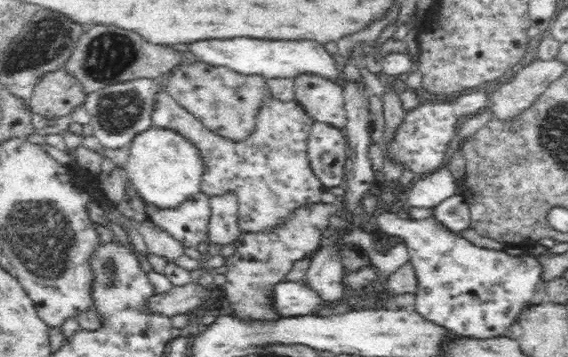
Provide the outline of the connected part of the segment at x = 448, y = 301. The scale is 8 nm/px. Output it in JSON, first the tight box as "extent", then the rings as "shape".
{"extent":[374,212,544,339],"shape":[[[381,212],[374,224],[385,234],[401,236],[407,246],[409,260],[417,276],[416,303],[412,309],[423,318],[465,338],[489,339],[503,336],[505,330],[518,320],[521,311],[530,304],[537,283],[542,282],[544,265],[539,258],[529,254],[511,256],[504,251],[479,248],[460,234],[449,231],[434,216],[412,220],[398,218],[393,212]]]}

